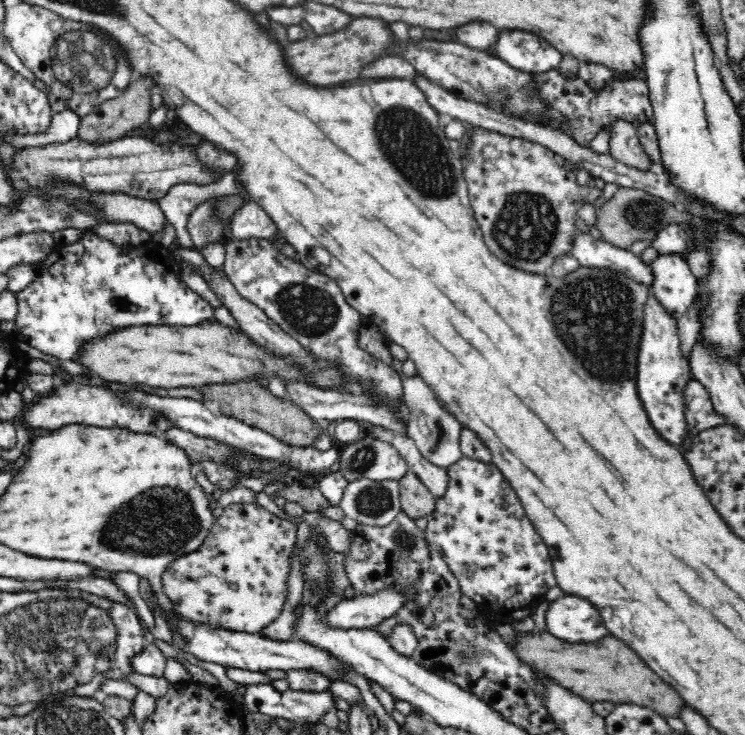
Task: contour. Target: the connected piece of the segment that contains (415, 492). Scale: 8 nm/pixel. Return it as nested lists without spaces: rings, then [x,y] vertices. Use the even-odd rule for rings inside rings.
[[[407,470],[407,474],[399,481],[401,505],[403,512],[410,518],[427,516],[434,510],[435,496],[430,489],[420,481],[414,470]]]

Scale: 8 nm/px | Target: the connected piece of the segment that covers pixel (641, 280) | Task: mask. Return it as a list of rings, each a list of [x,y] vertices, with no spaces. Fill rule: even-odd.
[[[582,233],[577,238],[572,255],[583,267],[622,274],[622,277],[646,287],[648,292],[652,292],[655,285],[655,274],[651,264],[646,264],[629,249],[621,249],[605,241],[599,241],[588,233]]]

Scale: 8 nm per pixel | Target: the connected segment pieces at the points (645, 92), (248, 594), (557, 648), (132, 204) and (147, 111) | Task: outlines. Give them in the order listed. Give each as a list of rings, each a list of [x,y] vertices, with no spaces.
[[[558,70],[533,75],[535,80],[541,82],[543,88],[543,96],[547,96],[551,100],[551,104],[555,106],[555,111],[551,116],[560,116],[565,114],[567,118],[571,118],[573,131],[568,131],[578,143],[589,146],[597,131],[601,127],[608,127],[610,120],[614,116],[625,118],[632,124],[640,124],[648,118],[654,118],[653,104],[650,98],[649,88],[646,82],[640,79],[616,79],[609,89],[606,89],[601,95],[594,95],[592,89],[584,81],[577,77],[564,77]]]
[[[229,504],[215,518],[212,534],[193,553],[169,564],[162,577],[162,588],[180,616],[214,628],[243,633],[260,633],[280,617],[287,594],[286,579],[290,554],[296,541],[298,524],[279,518],[259,504]]]
[[[514,630],[512,636],[512,644],[508,644],[506,638],[502,641],[516,652],[518,661],[528,665],[532,670],[535,670],[545,679],[548,679],[562,687],[574,696],[580,697],[582,700],[593,702],[608,701],[614,704],[633,702],[640,706],[651,708],[659,715],[672,716],[678,712],[678,708],[684,703],[678,696],[678,693],[670,685],[667,685],[638,655],[635,650],[632,650],[622,639],[608,634],[596,642],[568,642],[554,636],[549,630],[542,632],[533,632]]]
[[[97,193],[97,198],[105,204],[107,216],[120,223],[133,222],[156,234],[167,221],[163,210],[155,201],[118,193]]]
[[[134,78],[128,88],[120,93],[115,99],[105,100],[92,108],[92,112],[81,117],[80,128],[77,132],[77,140],[94,146],[112,144],[116,140],[128,138],[128,134],[136,128],[142,128],[152,114],[150,104],[150,90],[152,90],[150,79]]]

